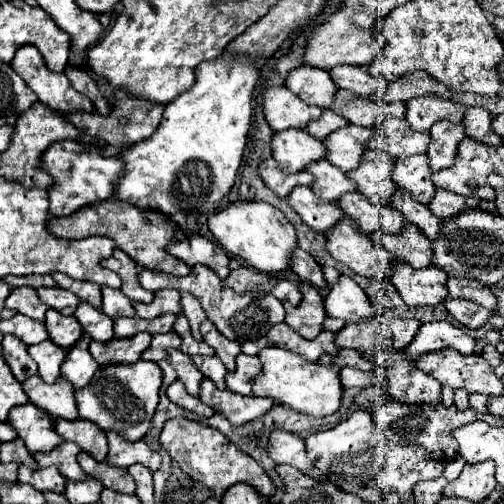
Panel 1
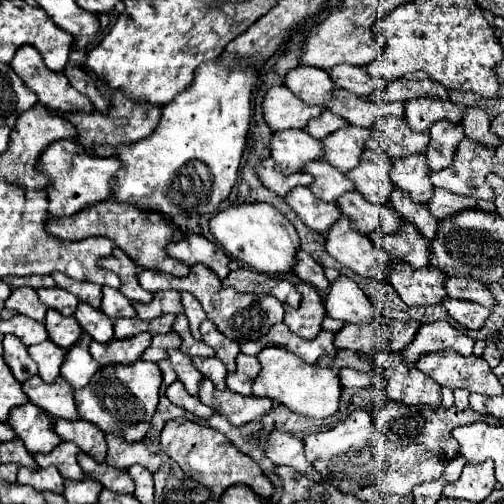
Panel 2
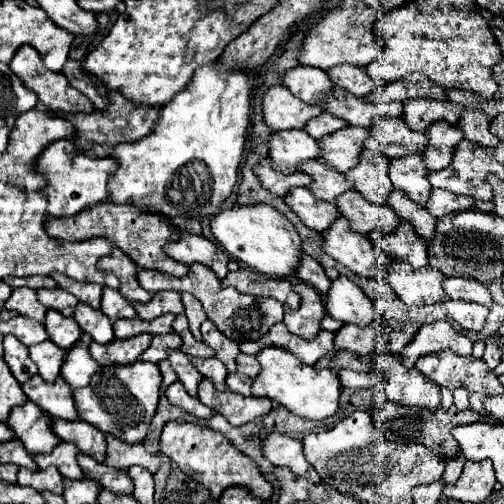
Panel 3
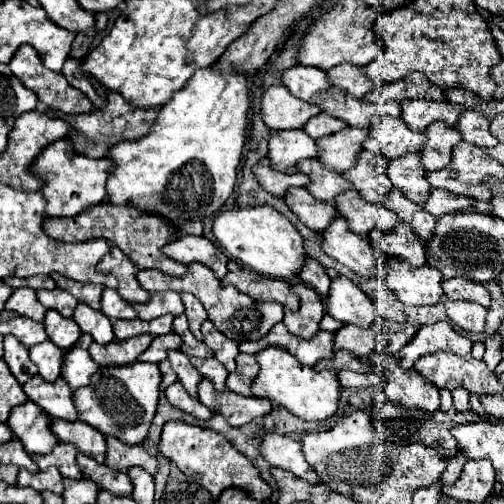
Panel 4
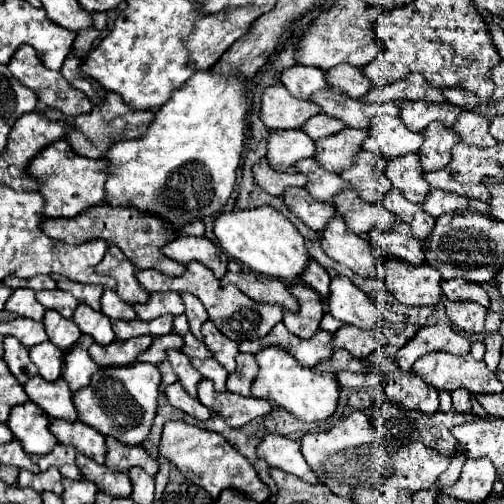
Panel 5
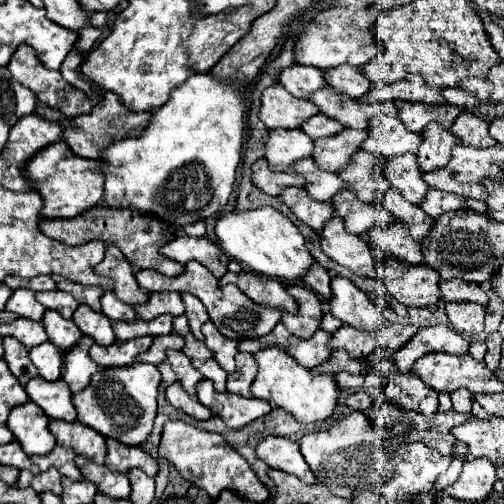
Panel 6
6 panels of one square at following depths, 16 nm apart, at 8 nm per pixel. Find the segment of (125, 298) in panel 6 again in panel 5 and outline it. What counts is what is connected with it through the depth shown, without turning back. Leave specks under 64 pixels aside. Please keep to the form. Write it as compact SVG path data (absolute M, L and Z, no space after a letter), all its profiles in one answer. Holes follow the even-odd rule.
M112 246L108 248L104 260L96 264L98 274L112 276L116 280L116 294L126 302L126 304L144 304L150 294L144 292L136 280L136 268L132 262L120 252L120 248Z

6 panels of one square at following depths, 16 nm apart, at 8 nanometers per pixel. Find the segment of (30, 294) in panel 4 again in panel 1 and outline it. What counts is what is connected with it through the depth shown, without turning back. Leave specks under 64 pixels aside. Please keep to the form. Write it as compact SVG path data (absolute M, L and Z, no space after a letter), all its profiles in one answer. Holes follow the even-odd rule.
M22 286L22 288L14 288L12 294L6 298L6 308L12 308L24 316L30 316L34 320L44 322L44 314L48 310L48 306L38 298L34 288Z

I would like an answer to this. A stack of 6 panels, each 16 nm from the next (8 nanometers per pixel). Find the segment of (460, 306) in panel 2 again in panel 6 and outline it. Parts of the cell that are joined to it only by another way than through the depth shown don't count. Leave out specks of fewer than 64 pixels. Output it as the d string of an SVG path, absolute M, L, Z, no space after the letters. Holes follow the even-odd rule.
M446 302L446 314L456 332L464 336L484 330L484 306L472 302Z

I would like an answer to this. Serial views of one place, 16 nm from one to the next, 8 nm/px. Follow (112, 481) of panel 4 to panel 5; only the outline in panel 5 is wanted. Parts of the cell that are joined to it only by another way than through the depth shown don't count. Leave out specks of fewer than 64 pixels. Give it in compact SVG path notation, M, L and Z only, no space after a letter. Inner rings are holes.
M82 454L76 456L76 464L78 464L82 476L92 480L98 486L100 492L106 492L106 494L116 496L116 498L128 498L130 496L132 484L130 484L126 474L114 472L114 470L110 470L106 466L100 466L100 464L94 464L92 460L88 460Z

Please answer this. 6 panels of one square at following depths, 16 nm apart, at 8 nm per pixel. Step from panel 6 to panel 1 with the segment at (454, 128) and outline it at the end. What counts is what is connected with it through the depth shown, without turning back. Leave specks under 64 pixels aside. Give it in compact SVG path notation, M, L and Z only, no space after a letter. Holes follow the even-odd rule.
M466 108L462 124L466 126L466 136L472 140L480 140L482 144L500 146L502 138L492 132L492 118L484 108Z

